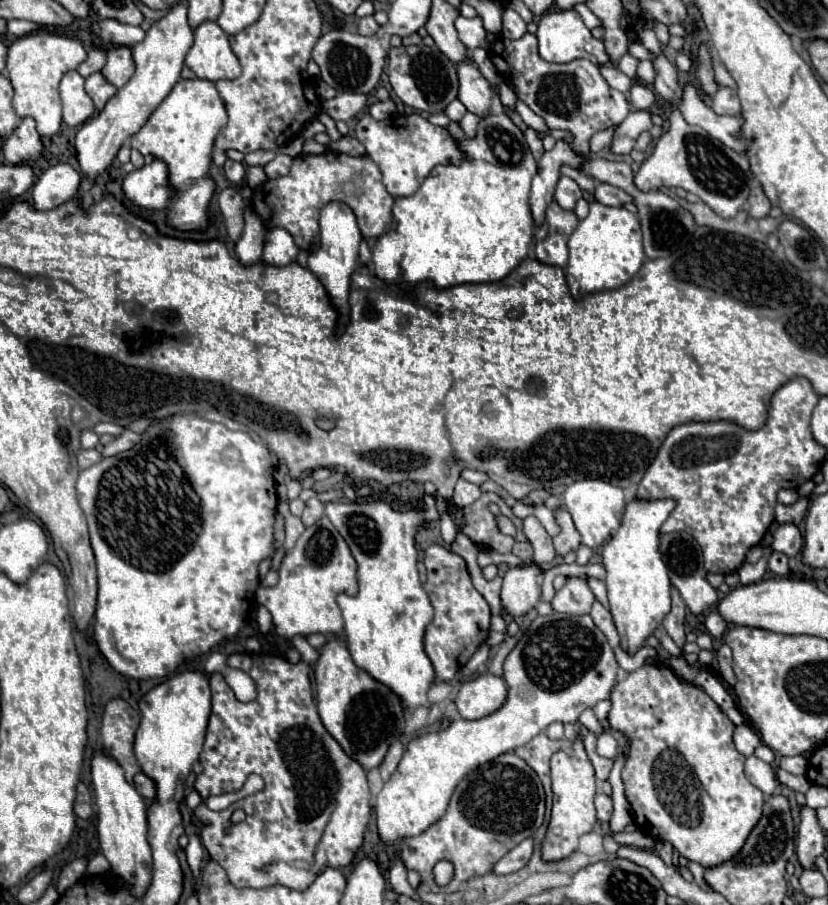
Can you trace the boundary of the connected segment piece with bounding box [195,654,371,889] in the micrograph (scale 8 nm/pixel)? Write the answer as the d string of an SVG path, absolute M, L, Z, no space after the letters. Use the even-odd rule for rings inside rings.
M231 654L227 664L253 678L257 698L239 702L225 678L221 674L211 674L213 710L199 758L203 772L195 780L195 790L203 800L225 792L237 792L249 774L259 774L265 780L265 788L255 796L237 800L221 812L213 812L205 804L199 804L195 816L203 822L201 844L207 848L209 856L227 870L229 881L237 888L260 889L271 886L271 878L267 878L267 866L271 866L271 862L311 870L315 846L329 816L335 814L339 798L351 794L351 798L359 802L359 794L363 794L363 806L367 806L367 794L371 793L367 772L359 768L325 730L313 704L309 666L303 660L291 664L273 654ZM235 808L243 808L247 814L239 824L231 822Z

